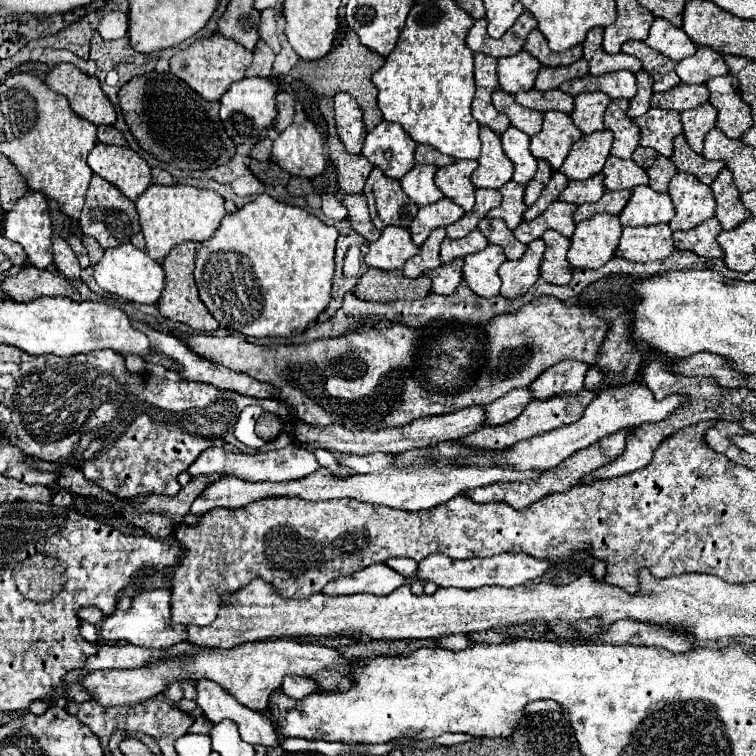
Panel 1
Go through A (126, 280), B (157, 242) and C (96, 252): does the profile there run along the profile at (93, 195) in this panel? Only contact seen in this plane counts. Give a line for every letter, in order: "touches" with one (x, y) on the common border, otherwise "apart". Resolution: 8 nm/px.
A: touches (117, 245)
B: touches (138, 216)
C: touches (95, 239)

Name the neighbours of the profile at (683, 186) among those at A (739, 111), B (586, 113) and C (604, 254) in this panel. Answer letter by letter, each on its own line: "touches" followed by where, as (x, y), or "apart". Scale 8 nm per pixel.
A: apart
B: apart
C: apart

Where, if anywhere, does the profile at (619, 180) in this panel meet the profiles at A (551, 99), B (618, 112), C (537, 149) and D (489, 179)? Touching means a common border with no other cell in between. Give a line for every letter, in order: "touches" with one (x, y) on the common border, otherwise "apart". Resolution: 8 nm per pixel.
A: apart
B: touches (619, 157)
C: apart
D: apart

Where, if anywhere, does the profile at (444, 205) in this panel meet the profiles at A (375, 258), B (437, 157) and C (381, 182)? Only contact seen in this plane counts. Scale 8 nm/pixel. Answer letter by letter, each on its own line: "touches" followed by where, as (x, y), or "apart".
A: touches (411, 238)
B: apart
C: touches (414, 217)

